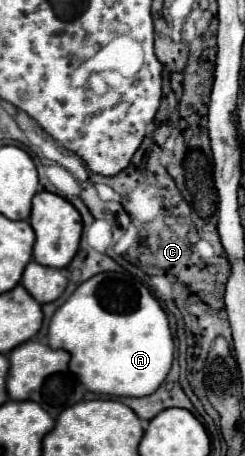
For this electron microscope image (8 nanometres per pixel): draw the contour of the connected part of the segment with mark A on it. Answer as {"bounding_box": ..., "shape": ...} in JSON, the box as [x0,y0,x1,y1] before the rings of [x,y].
{"bounding_box":[48,273,174,397],"shape":[[[98,273],[78,285],[54,313],[48,345],[72,355],[70,371],[92,393],[116,397],[146,397],[166,379],[174,341],[168,317],[148,287],[130,273]]]}

